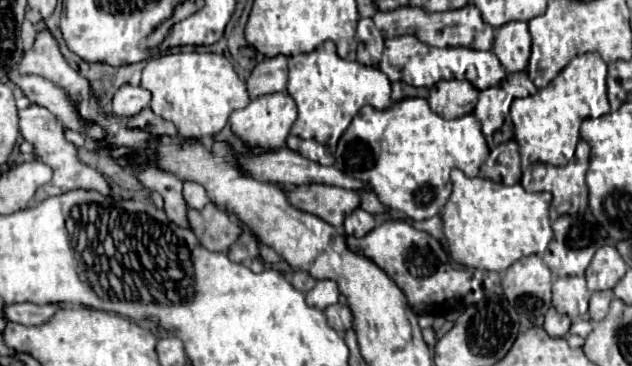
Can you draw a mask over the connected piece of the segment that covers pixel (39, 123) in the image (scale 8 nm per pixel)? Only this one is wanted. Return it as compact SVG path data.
M30 105L28 109L18 111L18 119L20 119L20 133L22 133L22 137L24 137L28 143L34 145L34 157L36 157L38 161L50 165L52 171L54 171L54 177L52 177L46 185L42 185L42 187L36 189L36 195L34 195L34 201L36 201L36 203L44 201L46 197L62 195L62 193L74 191L74 189L92 189L92 191L98 191L98 193L104 195L104 197L110 195L110 185L108 185L106 177L104 177L98 169L86 165L86 163L82 163L82 161L78 159L78 149L76 149L76 145L70 143L70 141L64 137L64 127L62 127L62 123L60 123L46 107Z

